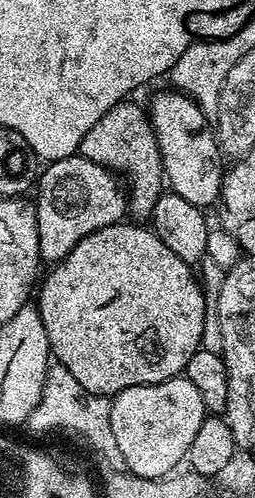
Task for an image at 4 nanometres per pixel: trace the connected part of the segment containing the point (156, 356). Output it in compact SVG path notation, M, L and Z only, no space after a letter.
M123 220L117 222L115 226L100 228L88 236L84 236L84 240L80 240L80 244L76 244L76 248L72 248L72 252L68 252L68 256L64 256L64 260L53 263L49 267L50 275L47 278L45 275L41 279L40 289L36 294L36 305L40 312L40 320L44 320L44 332L48 332L48 344L53 361L59 366L68 368L68 372L72 372L72 376L80 383L80 388L84 388L90 394L113 396L124 388L160 384L169 378L177 378L185 371L188 360L192 360L192 356L202 345L205 296L191 263L180 260L180 256L176 256L176 252L172 252L164 245L164 240L160 240L154 235L153 229L146 227L145 230L142 226L145 225Z

